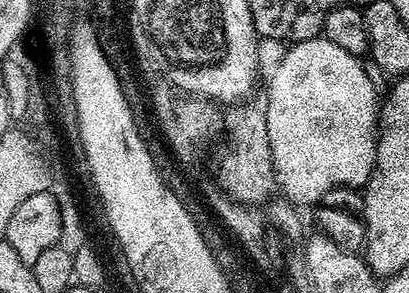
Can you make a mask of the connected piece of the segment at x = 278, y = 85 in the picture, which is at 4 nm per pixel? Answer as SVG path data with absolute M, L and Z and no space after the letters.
M324 37L300 41L287 46L285 51L286 56L279 61L278 68L275 69L274 76L270 79L270 88L266 91L266 104L264 104L268 145L270 146L271 159L274 162L274 178L281 194L295 205L314 202L317 204L319 201L325 200L329 191L334 191L338 187L365 188L370 175L374 172L376 128L380 123L380 95L372 85L372 81L368 81L368 73L364 73L363 60L359 56L347 53L345 49L340 49L340 45L332 45L332 41L328 41Z

